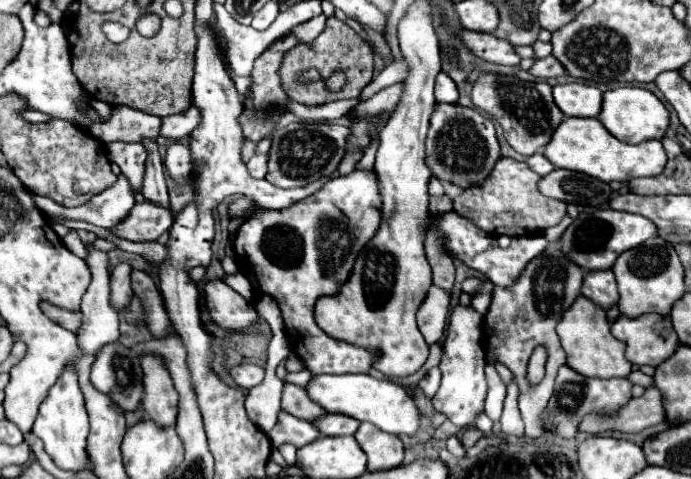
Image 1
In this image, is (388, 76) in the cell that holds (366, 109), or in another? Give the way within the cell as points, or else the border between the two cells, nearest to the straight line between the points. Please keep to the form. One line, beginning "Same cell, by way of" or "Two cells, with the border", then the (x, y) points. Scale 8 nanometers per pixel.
Two cells, with the border (360, 102), (371, 100), (373, 98), (373, 95), (379, 93), (381, 89), (385, 89), (385, 87), (391, 87), (391, 85), (402, 83)

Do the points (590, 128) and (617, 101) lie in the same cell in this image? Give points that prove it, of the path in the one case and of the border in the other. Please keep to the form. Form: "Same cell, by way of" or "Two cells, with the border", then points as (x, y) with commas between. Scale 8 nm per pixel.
Two cells, with the border (597, 118), (605, 126), (605, 129), (619, 139), (619, 141), (637, 144), (647, 139), (661, 140)

